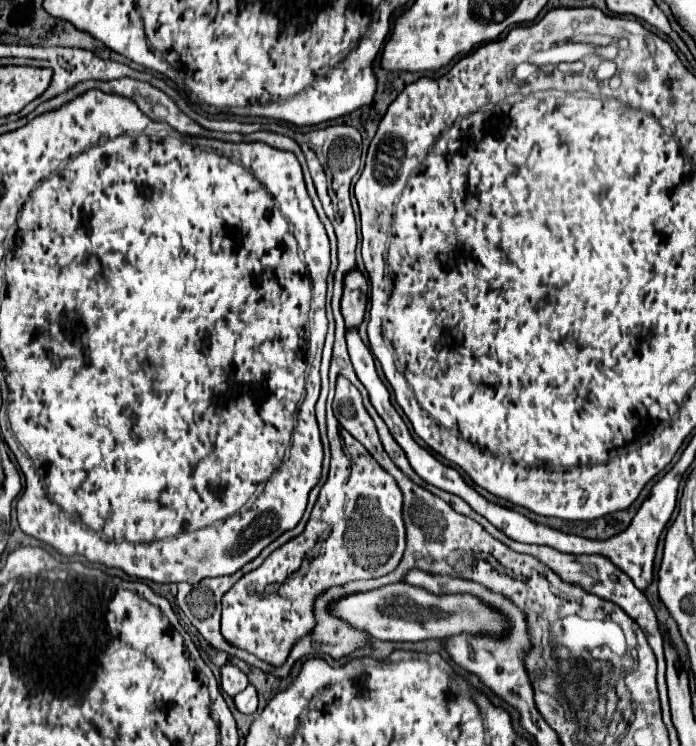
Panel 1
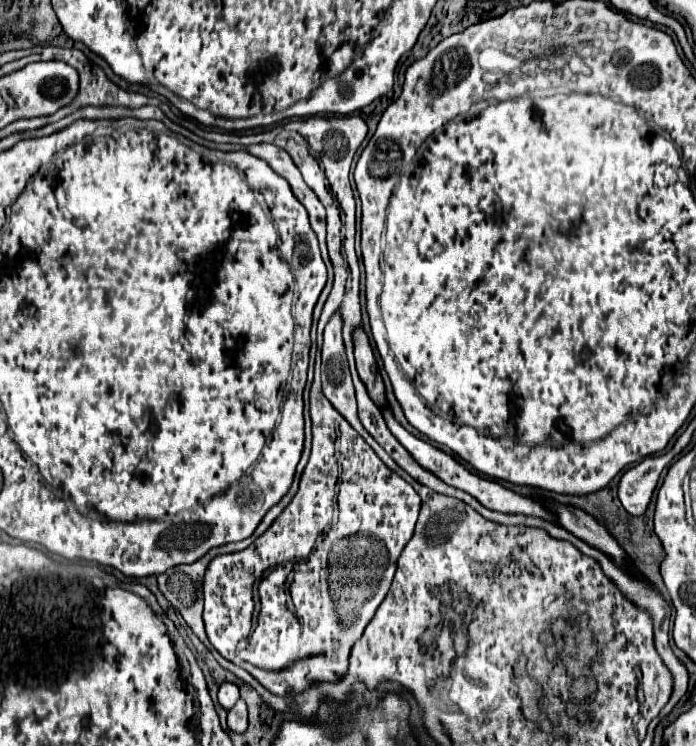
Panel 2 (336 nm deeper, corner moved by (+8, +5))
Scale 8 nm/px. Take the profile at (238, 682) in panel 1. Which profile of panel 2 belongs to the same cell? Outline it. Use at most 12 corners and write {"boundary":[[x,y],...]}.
{"boundary":[[222,683],[218,703],[228,711],[240,693],[234,683]]}

